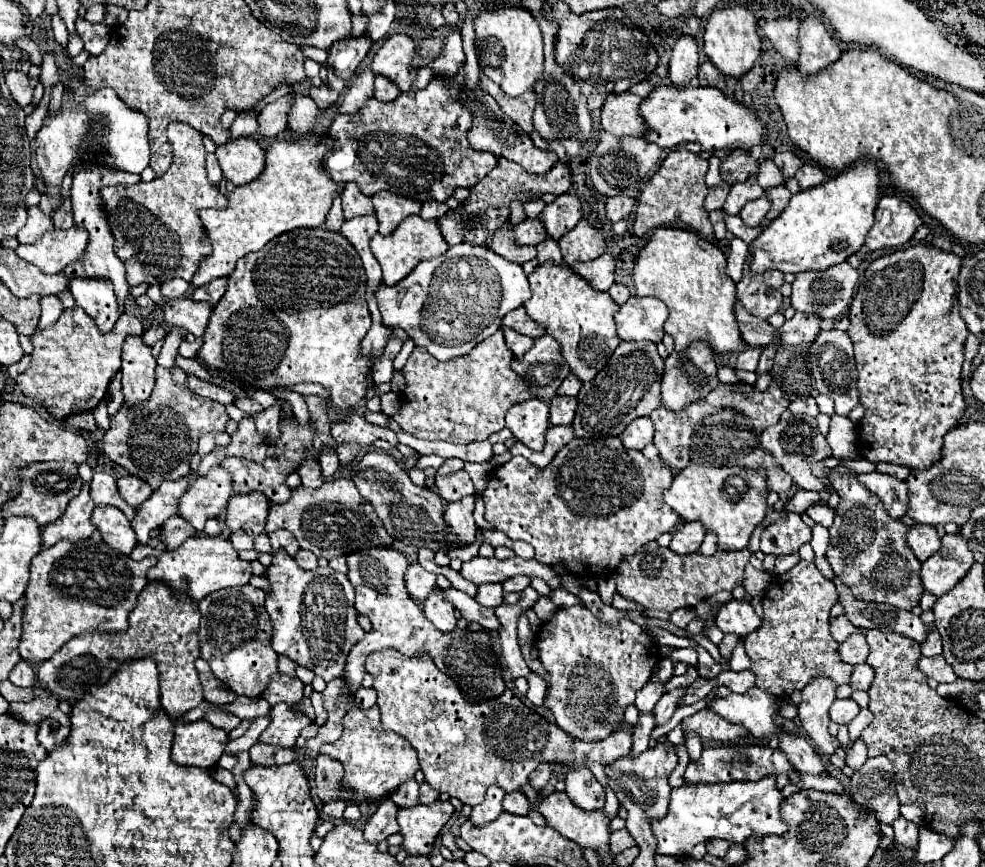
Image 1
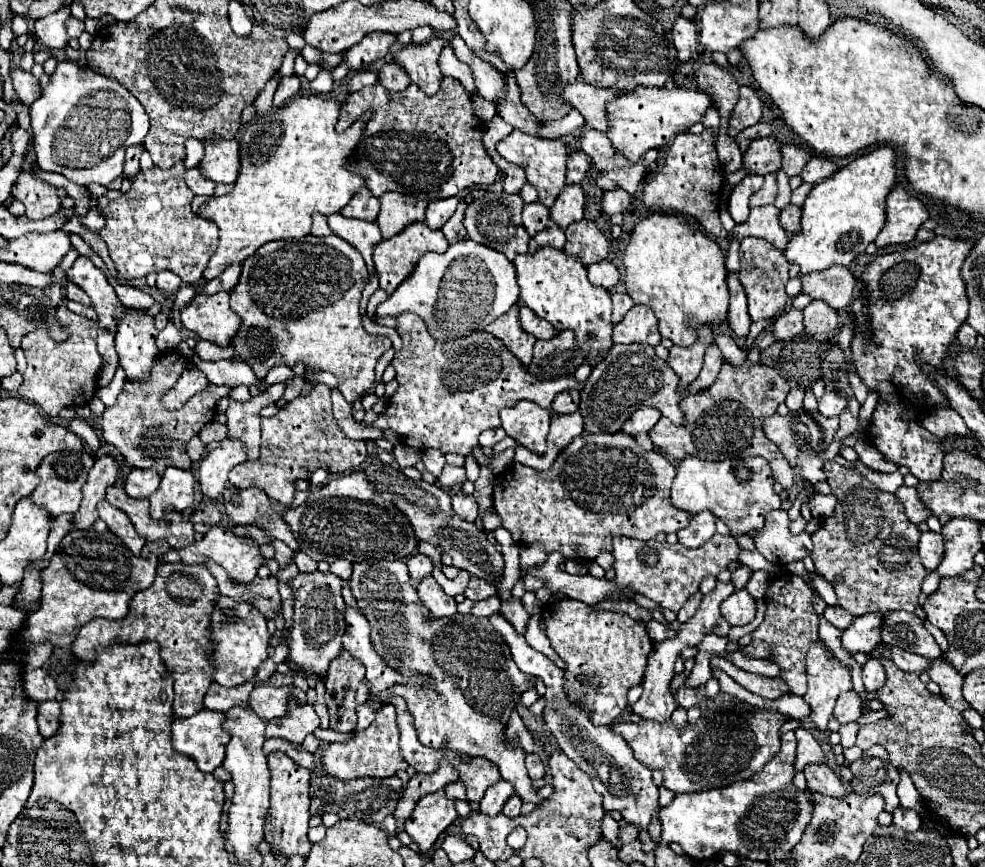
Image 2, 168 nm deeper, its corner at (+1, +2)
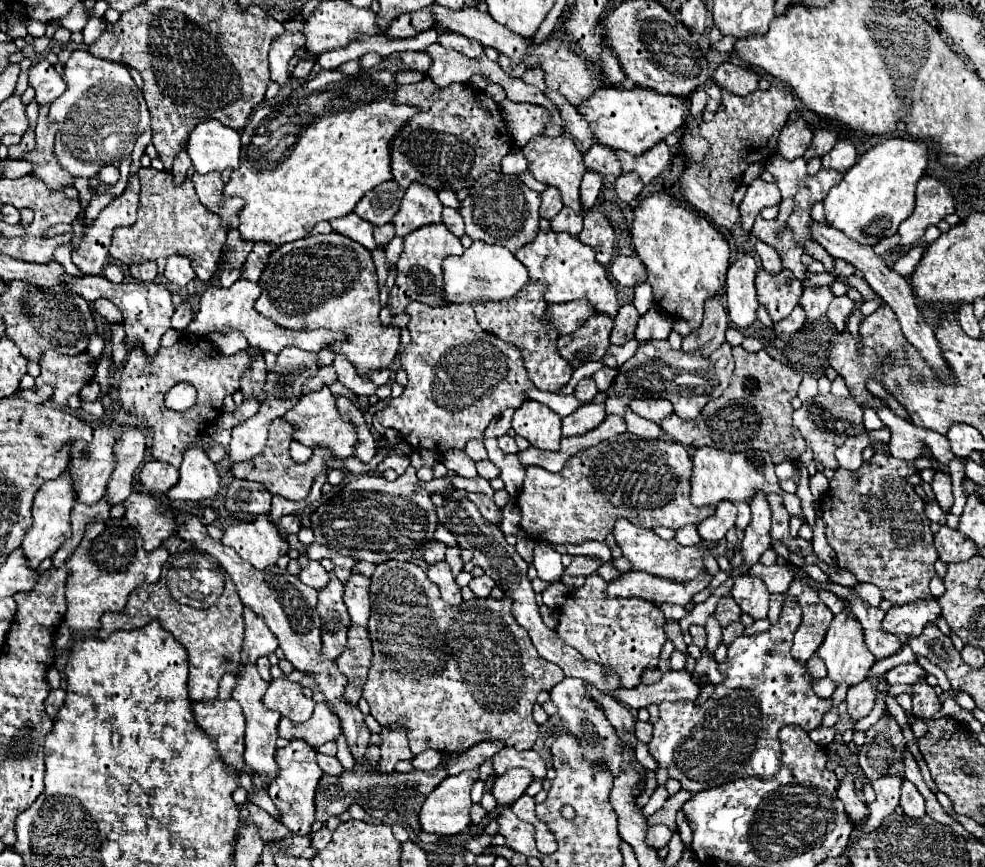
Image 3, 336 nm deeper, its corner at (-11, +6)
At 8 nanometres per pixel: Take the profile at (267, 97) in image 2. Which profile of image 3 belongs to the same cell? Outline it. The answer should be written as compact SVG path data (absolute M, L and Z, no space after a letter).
M284 31L282 35L278 35L274 41L272 41L272 47L270 47L270 73L272 73L272 79L278 83L278 85L284 85L288 83L288 61L294 57L296 49L300 49L304 43L302 35L300 33L290 33L290 31Z

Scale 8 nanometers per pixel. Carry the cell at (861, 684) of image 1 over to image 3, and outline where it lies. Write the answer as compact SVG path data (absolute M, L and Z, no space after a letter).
M904 663L904 665L898 665L894 669L890 669L886 673L886 679L890 685L894 683L906 683L906 685L914 685L922 679L926 679L926 671L918 665L918 663Z

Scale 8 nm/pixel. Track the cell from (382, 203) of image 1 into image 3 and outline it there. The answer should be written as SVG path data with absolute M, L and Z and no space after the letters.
M412 183L406 189L400 211L394 215L394 221L392 221L396 235L406 237L408 233L412 233L424 225L440 223L442 209L444 209L444 205L440 203L438 195L430 187Z

